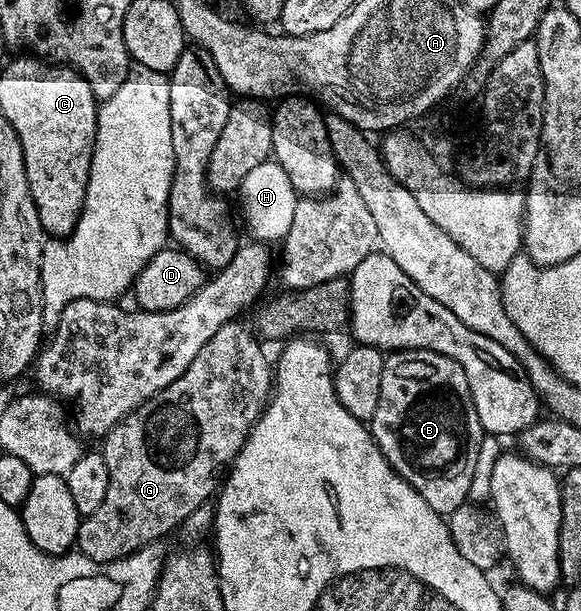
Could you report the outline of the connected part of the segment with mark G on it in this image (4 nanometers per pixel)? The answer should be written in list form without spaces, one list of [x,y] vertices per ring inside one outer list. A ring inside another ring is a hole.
[[[232,321],[228,325],[224,325],[224,329],[219,329],[216,332],[216,337],[212,337],[212,341],[208,341],[208,345],[204,345],[204,349],[200,349],[200,353],[196,353],[192,365],[188,365],[188,369],[183,375],[176,377],[176,381],[172,381],[172,385],[160,389],[160,393],[156,393],[148,401],[144,401],[132,413],[128,413],[104,436],[101,440],[100,450],[104,462],[108,464],[108,494],[105,495],[104,502],[100,504],[100,509],[96,509],[96,513],[85,516],[79,522],[77,550],[81,551],[83,555],[92,557],[92,561],[100,561],[101,563],[127,559],[133,551],[139,551],[140,548],[147,547],[149,543],[165,540],[165,535],[173,527],[181,528],[188,516],[196,509],[200,509],[200,505],[207,502],[219,490],[230,464],[240,453],[244,441],[249,437],[250,430],[254,427],[254,422],[262,415],[262,409],[272,394],[272,363],[271,360],[270,363],[266,360],[261,346],[263,347],[263,344],[256,338],[253,330],[247,324],[245,327],[242,321]]]

